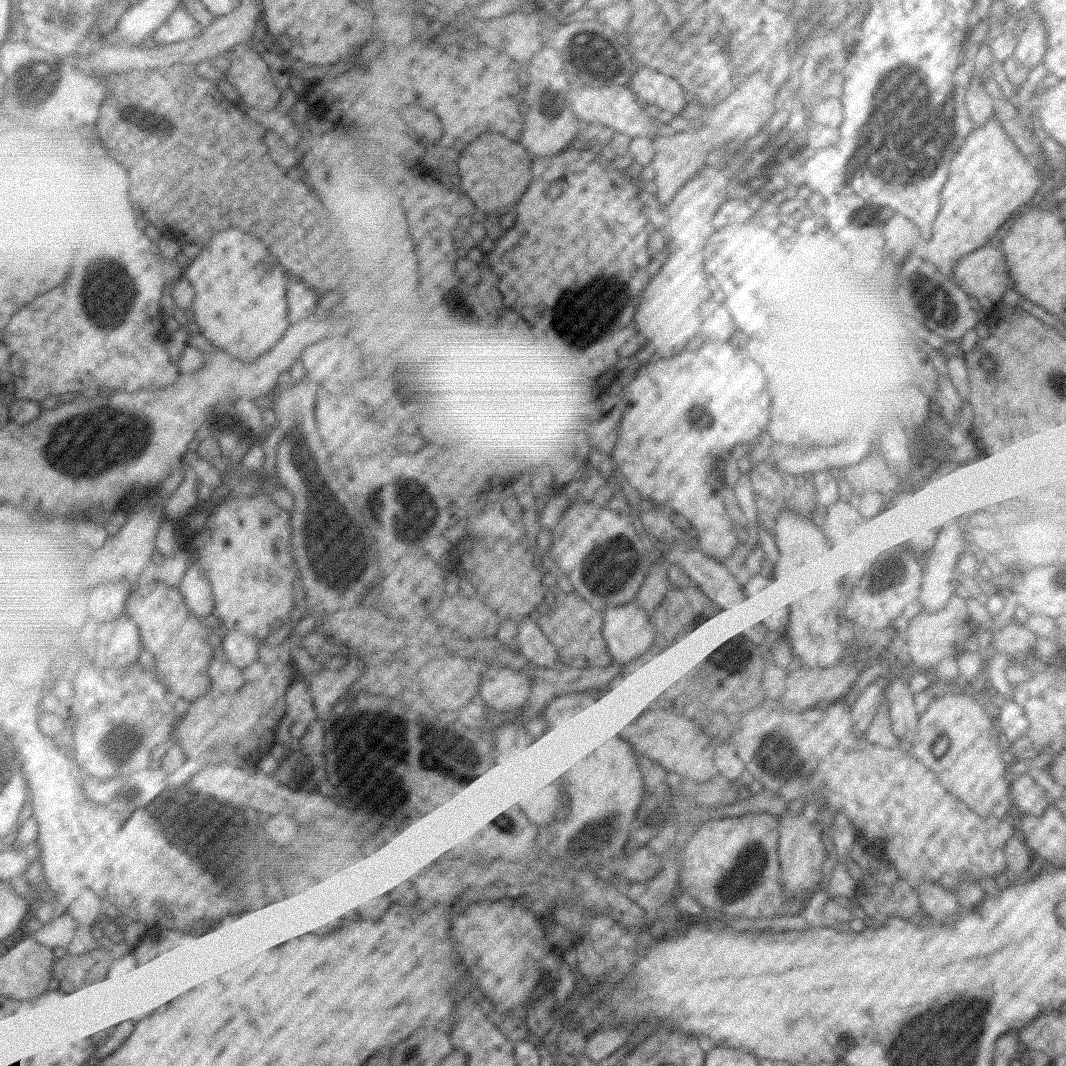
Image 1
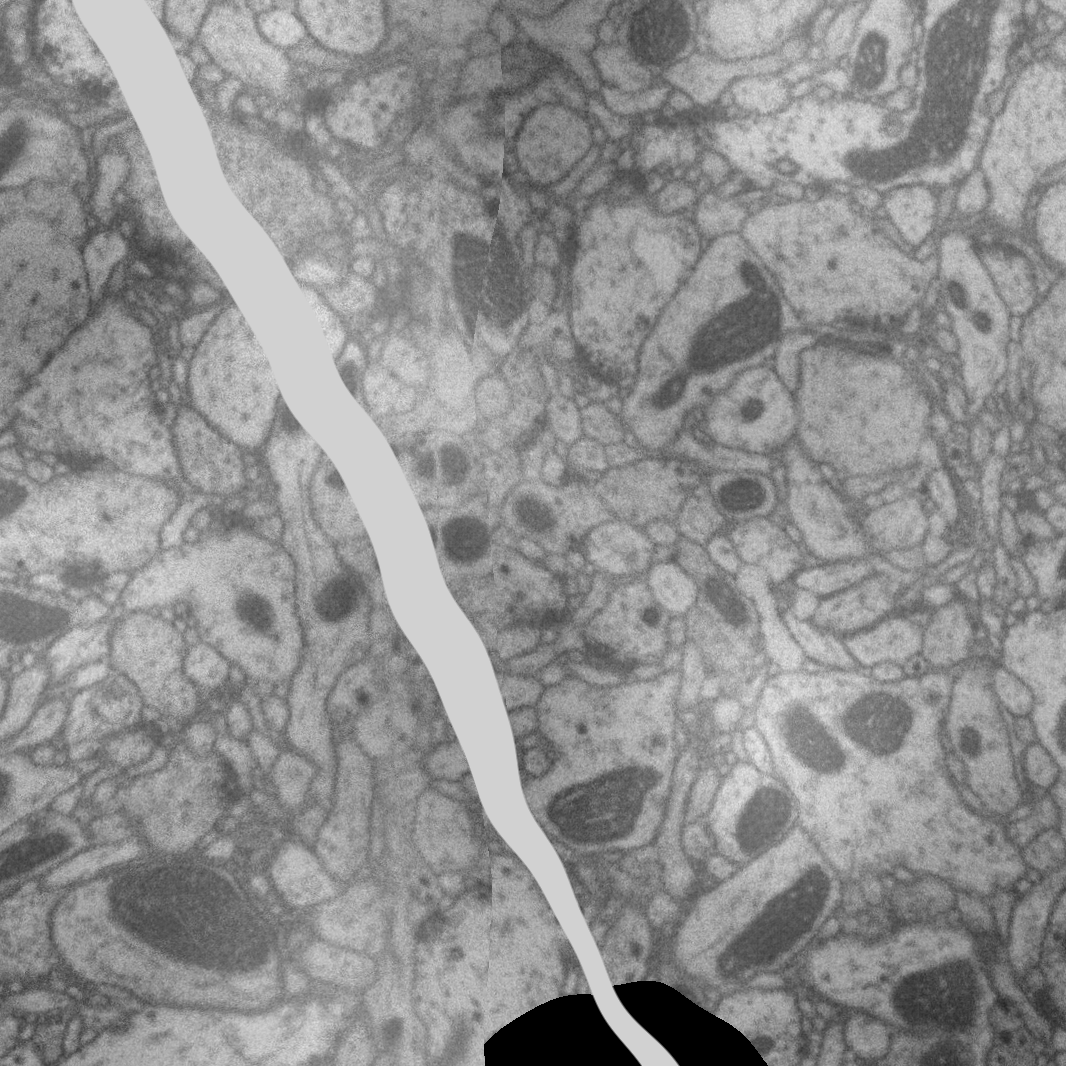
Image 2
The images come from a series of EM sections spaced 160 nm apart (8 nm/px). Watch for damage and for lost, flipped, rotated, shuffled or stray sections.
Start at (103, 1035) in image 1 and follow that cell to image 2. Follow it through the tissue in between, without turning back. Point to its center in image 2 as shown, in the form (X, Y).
(49, 1038)

